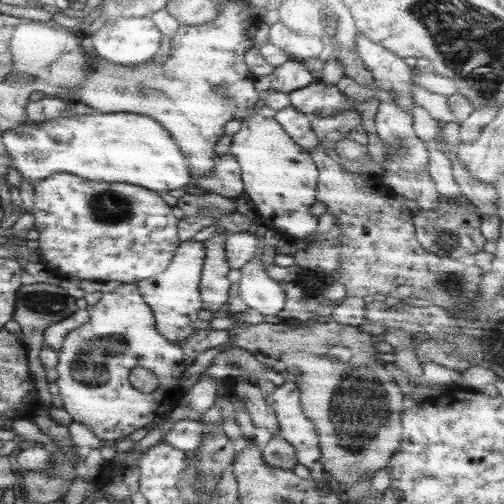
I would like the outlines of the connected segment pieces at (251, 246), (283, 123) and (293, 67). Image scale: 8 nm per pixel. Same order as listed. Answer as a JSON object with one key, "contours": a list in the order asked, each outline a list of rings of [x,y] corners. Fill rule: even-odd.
{"contours":[[[[237,232],[225,235],[223,246],[225,247],[225,260],[231,270],[239,270],[245,262],[249,262],[259,252],[258,239],[253,233]]],[[[289,105],[283,110],[277,110],[272,118],[285,130],[287,136],[301,147],[303,152],[310,152],[311,148],[317,146],[318,140],[311,130],[311,117]]],[[[291,60],[275,67],[269,74],[255,77],[253,89],[258,94],[265,90],[288,93],[316,81],[316,74],[303,66],[302,62]]]]}

